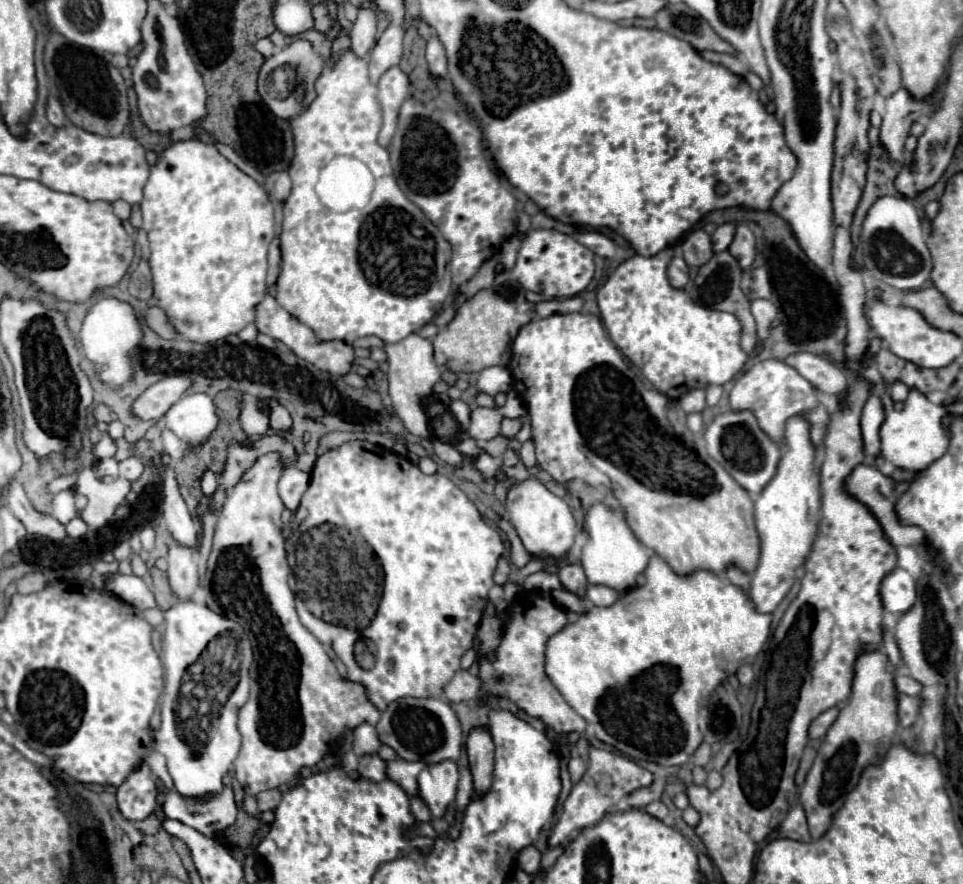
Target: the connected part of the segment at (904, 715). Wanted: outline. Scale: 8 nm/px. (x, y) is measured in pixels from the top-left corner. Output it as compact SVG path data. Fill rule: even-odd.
M897 693L897 717L901 727L911 727L919 715L919 697Z

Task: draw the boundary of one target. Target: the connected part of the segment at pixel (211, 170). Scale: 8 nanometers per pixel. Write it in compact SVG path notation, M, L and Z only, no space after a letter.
M197 139L169 145L143 189L143 229L151 245L153 297L167 311L177 333L189 341L211 343L241 331L255 319L255 305L267 293L267 247L275 237L273 207L255 179L229 163L213 145Z

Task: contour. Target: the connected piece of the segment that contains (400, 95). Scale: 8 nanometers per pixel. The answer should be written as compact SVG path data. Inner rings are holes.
M391 67L387 73L383 73L377 87L379 87L377 99L383 111L383 127L379 131L379 145L387 147L397 129L399 107L409 95L409 77L399 67Z

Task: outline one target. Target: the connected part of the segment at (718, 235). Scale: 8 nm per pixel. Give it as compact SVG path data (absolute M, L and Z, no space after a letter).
M723 223L715 229L715 233L711 235L713 239L713 251L719 253L719 251L725 251L731 241L733 241L733 235L735 235L735 225L733 223Z

